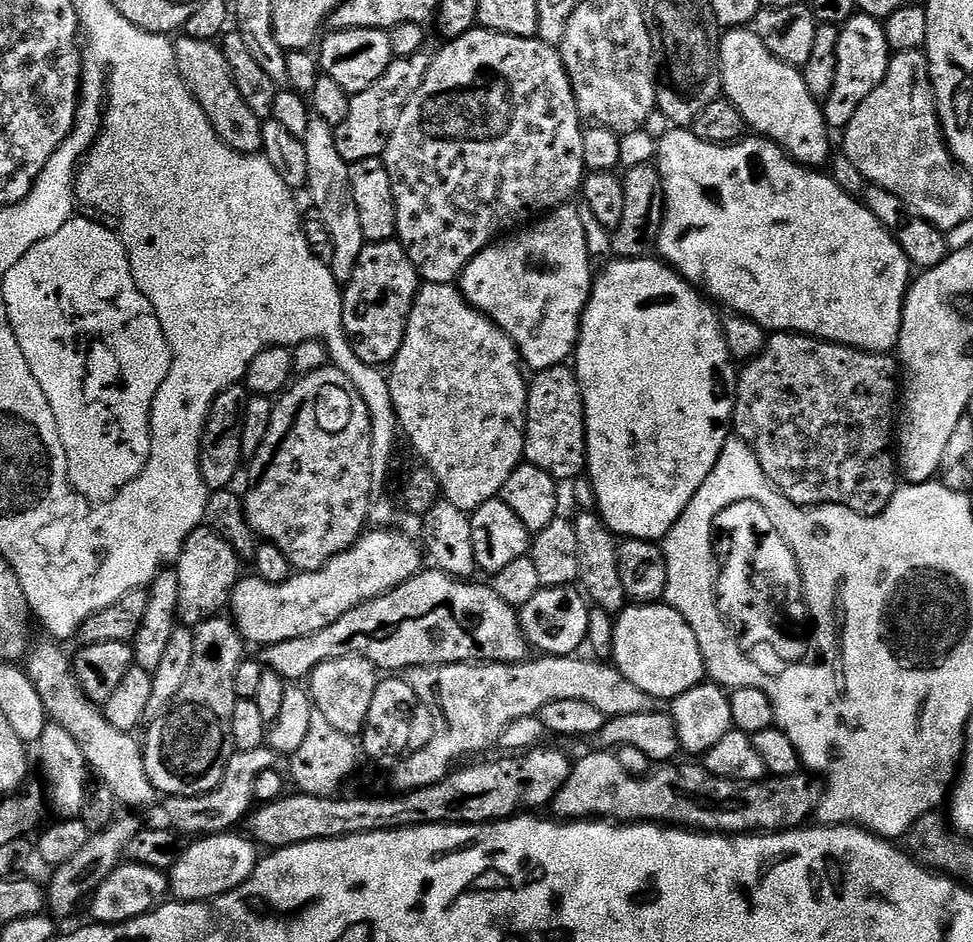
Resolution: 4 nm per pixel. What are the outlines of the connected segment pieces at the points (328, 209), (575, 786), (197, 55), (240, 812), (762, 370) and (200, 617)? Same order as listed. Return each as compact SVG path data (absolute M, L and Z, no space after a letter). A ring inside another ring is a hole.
M313 115L310 126L306 126L306 134L302 137L306 146L306 158L310 165L307 191L312 191L312 204L332 239L332 260L330 267L334 278L347 286L354 274L354 266L358 266L358 254L362 254L365 238L362 234L362 221L358 219L358 206L354 202L354 190L350 186L350 170L348 161L338 152L338 142L333 125L327 124L322 117Z
M599 751L588 752L573 763L570 778L566 778L566 786L562 786L562 790L558 790L552 799L550 811L553 817L564 822L585 818L607 818L613 822L667 822L672 826L687 826L692 830L711 830L721 834L778 832L801 827L807 821L804 819L815 813L822 795L821 781L815 775L803 771L741 784L721 776L712 776L710 770L706 770L700 762L664 762L653 767L648 775L635 776L626 771L615 751Z
M187 34L181 35L175 41L176 65L184 85L190 90L190 94L202 106L202 110L208 116L212 129L218 134L226 146L230 146L235 152L256 154L263 149L262 130L264 125L246 106L242 94L238 94L238 86L234 82L234 74L230 70L230 62L226 62L226 54L219 43L210 40L199 40Z
M265 746L258 750L245 752L233 751L230 762L226 766L226 774L222 782L213 792L201 796L181 796L167 801L168 812L172 815L171 823L177 832L188 838L203 838L206 836L219 836L233 831L236 823L243 821L253 811L254 782L258 774L267 768L275 768L278 764L277 753Z
M773 332L766 346L739 369L736 382L736 408L732 412L734 432L739 439L751 444L768 481L792 504L801 508L819 508L821 504L841 504L863 516L877 516L884 512L894 498L898 487L898 460L894 455L894 425L898 420L898 397L902 392L902 369L895 355L887 352L866 352L848 344L833 344L830 340L818 340L803 332Z
M201 526L186 538L180 551L180 557L174 565L178 574L178 620L181 625L195 626L206 622L211 616L219 616L229 607L232 591L236 588L236 581L241 579L242 561L230 542L220 534L215 527Z

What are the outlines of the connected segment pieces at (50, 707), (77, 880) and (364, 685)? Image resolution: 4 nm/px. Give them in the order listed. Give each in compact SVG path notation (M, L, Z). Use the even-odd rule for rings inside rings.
M52 638L44 639L41 644L36 642L31 645L26 656L26 671L30 682L34 682L34 688L38 690L38 696L42 698L42 704L46 706L49 721L61 724L70 732L81 747L89 769L104 779L103 787L112 793L117 805L125 804L123 807L128 810L150 807L158 799L158 793L146 774L141 741L136 741L133 733L112 726L104 716L103 707L86 698L72 669L73 657L64 653L65 645Z
M132 812L119 813L112 821L105 823L100 832L91 833L86 845L82 846L80 853L70 858L70 862L57 865L53 871L54 878L46 888L46 904L55 917L70 915L83 899L85 901L120 866L127 843L142 827L142 822L135 816Z
M361 656L334 658L330 662L322 662L322 666L318 666L312 672L310 677L312 703L323 711L336 730L340 730L348 737L356 738L363 733L364 724L368 721L377 683L378 669L366 658Z

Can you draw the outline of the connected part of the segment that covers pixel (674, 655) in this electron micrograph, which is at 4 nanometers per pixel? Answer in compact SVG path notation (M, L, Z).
M633 603L615 617L615 622L615 667L630 678L638 690L653 698L661 696L665 702L671 702L705 679L704 655L698 638L683 614L671 604Z

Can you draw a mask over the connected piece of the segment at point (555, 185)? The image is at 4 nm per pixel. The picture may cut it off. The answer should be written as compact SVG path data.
M477 26L462 34L462 38L447 41L443 46L445 48L440 53L437 51L433 55L432 65L422 86L402 110L402 118L398 118L398 126L394 126L394 134L382 157L384 164L392 171L394 200L398 210L396 236L408 251L408 257L420 273L421 281L429 284L451 284L459 281L468 263L483 248L493 243L492 231L503 233L507 224L519 225L520 216L524 222L528 222L553 208L559 208L561 204L569 203L573 199L571 196L581 191L586 175L583 158L585 125L582 123L580 107L564 65L564 58L553 45L539 38L518 38Z

